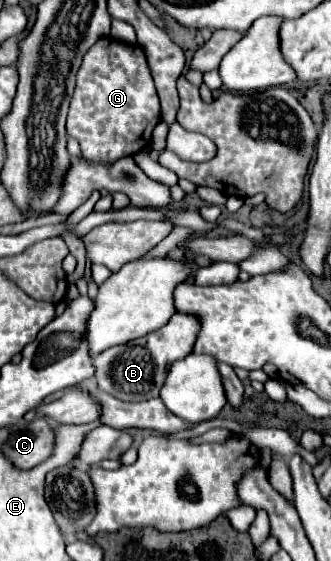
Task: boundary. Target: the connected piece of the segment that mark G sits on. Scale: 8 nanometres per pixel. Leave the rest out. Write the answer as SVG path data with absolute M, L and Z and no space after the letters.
M108 37L98 39L84 55L84 61L76 73L76 89L70 101L70 111L66 121L66 133L80 143L82 157L90 163L110 165L120 157L134 155L138 153L138 149L150 143L152 129L156 127L158 121L160 121L160 103L144 51L138 45L126 45Z

